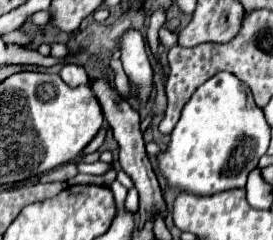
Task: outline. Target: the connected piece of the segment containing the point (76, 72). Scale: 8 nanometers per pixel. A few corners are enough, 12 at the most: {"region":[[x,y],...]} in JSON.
{"region":[[66,65],[60,77],[70,85],[90,85],[84,65]]}

